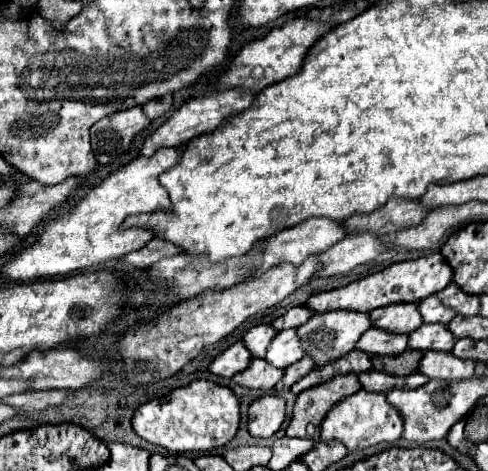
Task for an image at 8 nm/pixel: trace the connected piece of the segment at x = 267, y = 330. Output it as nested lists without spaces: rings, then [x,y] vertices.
[[[260,324],[260,326],[254,326],[250,328],[246,334],[244,334],[244,346],[250,350],[250,354],[254,358],[264,358],[266,356],[266,346],[270,344],[270,340],[274,338],[274,334],[278,334],[272,326],[268,324]]]

